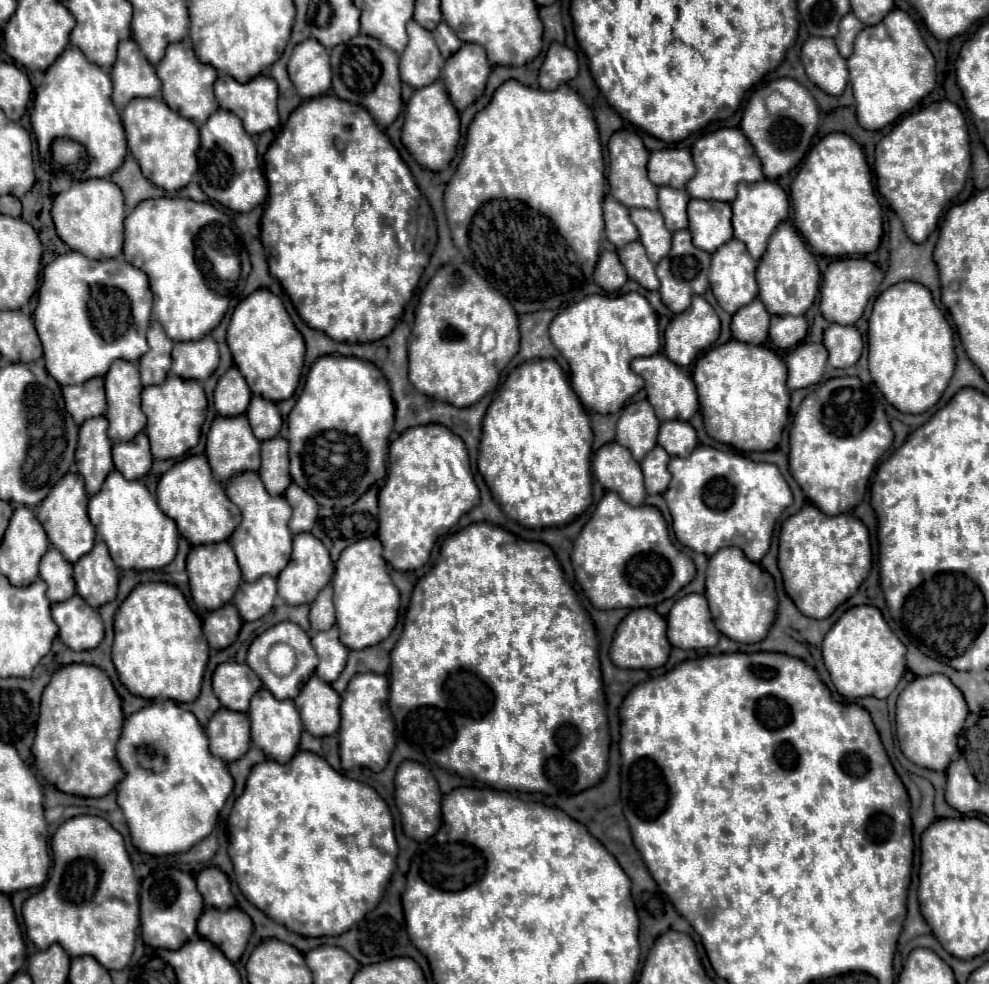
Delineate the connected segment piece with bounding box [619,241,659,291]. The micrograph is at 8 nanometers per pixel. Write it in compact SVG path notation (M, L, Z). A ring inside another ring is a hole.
M639 241L629 243L627 247L619 249L619 259L627 269L629 279L635 279L641 287L655 291L659 287L659 279L655 275L655 265L645 255L645 247Z

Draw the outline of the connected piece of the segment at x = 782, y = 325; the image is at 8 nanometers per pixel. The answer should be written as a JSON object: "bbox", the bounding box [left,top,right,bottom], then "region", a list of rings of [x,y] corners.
{"bbox":[769,315,807,349],"region":[[[773,315],[771,317],[771,329],[769,329],[769,339],[781,347],[781,349],[791,349],[797,347],[807,335],[807,321],[805,317],[793,317],[793,315]]]}

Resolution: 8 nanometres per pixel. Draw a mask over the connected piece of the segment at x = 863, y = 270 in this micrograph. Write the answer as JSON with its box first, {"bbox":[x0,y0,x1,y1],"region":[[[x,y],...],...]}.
{"bbox":[819,259,883,325],"region":[[[839,259],[833,261],[825,275],[823,275],[823,287],[821,287],[821,305],[819,311],[829,323],[847,323],[853,325],[865,311],[865,305],[877,291],[877,287],[883,281],[883,273],[877,265],[873,265],[867,259]]]}

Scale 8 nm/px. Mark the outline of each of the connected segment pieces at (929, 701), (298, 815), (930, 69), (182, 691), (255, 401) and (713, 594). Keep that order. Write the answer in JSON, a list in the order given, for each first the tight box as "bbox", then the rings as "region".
[{"bbox":[897,673,969,771],"region":[[[939,673],[917,677],[911,681],[897,699],[897,739],[903,755],[919,765],[933,771],[945,771],[955,755],[959,755],[957,737],[969,715],[963,693]]]},{"bbox":[229,751,397,937],"region":[[[297,751],[285,765],[273,759],[257,763],[229,815],[229,857],[233,861],[235,855],[241,893],[273,921],[303,937],[341,935],[373,911],[397,867],[397,851],[393,817],[377,791],[337,773],[323,757],[309,751]]]},{"bbox":[847,9,935,129],"region":[[[893,9],[881,23],[875,27],[865,27],[855,39],[855,51],[847,59],[849,79],[853,85],[853,95],[857,101],[857,119],[865,129],[883,129],[897,121],[903,113],[919,105],[935,89],[935,59],[921,39],[921,33],[915,21],[901,9]]]},{"bbox":[113,583,209,701],"region":[[[141,583],[117,609],[113,663],[129,693],[143,699],[195,701],[201,693],[207,659],[209,645],[201,633],[201,619],[175,585]]]},{"bbox":[247,395,281,441],"region":[[[257,395],[251,399],[251,405],[247,409],[247,419],[259,441],[273,439],[281,429],[281,415],[277,405]]]},{"bbox":[705,547,777,643],"region":[[[723,547],[709,557],[705,597],[715,619],[715,627],[733,641],[757,643],[763,641],[777,611],[777,591],[773,577],[759,565],[751,563],[739,547]]]}]

